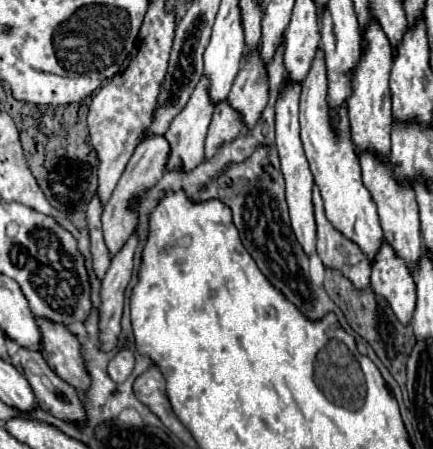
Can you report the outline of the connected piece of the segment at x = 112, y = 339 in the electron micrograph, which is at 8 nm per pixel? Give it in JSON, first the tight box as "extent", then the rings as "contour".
{"extent":[99,233,137,351],"contour":[[[133,233],[129,241],[121,247],[121,251],[111,259],[111,265],[103,277],[101,285],[101,313],[99,313],[99,327],[101,327],[101,343],[103,349],[109,351],[117,347],[117,339],[121,333],[121,313],[125,303],[125,289],[133,275],[133,257],[137,251],[137,235]]]}

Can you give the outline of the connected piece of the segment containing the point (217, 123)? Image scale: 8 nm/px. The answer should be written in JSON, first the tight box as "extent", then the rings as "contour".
{"extent":[205,101,241,159],"contour":[[[223,101],[219,105],[215,105],[215,113],[207,131],[207,139],[205,139],[205,159],[213,159],[215,153],[219,151],[219,147],[223,143],[231,143],[237,139],[237,135],[241,133],[239,127],[239,115],[235,115],[235,111],[231,111],[229,103]]]}

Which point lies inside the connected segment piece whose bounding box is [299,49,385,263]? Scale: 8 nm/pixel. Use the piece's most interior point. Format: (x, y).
(335, 167)

